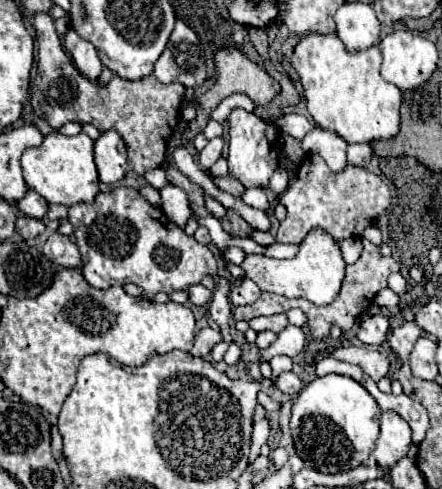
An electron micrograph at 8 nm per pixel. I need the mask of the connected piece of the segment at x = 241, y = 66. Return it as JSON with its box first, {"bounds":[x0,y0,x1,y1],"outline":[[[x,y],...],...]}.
{"bounds":[187,47,277,139],"outline":[[[225,47],[225,49],[219,49],[215,53],[215,67],[217,67],[217,79],[215,79],[215,85],[203,95],[197,99],[197,105],[195,105],[195,111],[197,111],[197,117],[189,123],[189,129],[187,129],[187,139],[193,139],[197,133],[201,133],[207,125],[207,121],[211,119],[211,111],[229,95],[233,93],[243,93],[247,95],[249,99],[253,99],[253,103],[257,105],[267,105],[275,95],[277,95],[277,89],[275,89],[275,79],[269,77],[257,63],[249,61],[241,51],[237,51],[235,47]]]}

